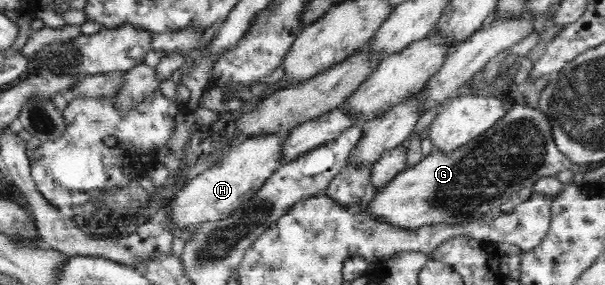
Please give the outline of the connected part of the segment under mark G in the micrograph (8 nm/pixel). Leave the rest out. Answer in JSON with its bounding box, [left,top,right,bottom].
[356,103,574,231]

